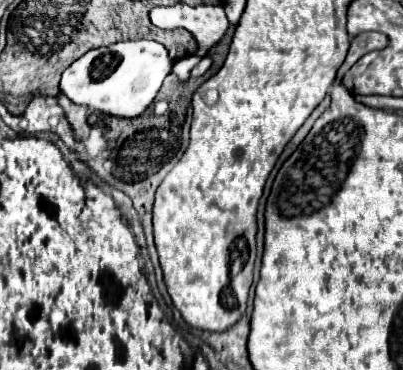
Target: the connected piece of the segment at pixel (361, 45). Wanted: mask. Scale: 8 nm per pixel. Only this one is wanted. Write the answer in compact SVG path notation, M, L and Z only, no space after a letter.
M361 33L351 41L347 56L336 74L336 80L341 80L344 74L361 58L365 53L373 49L385 49L387 35L383 33Z

